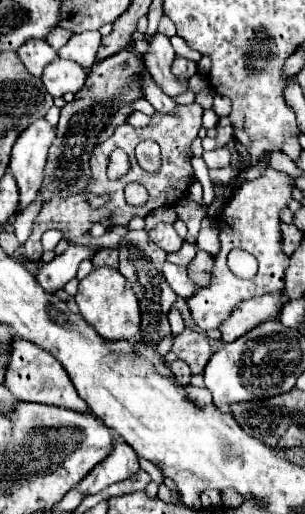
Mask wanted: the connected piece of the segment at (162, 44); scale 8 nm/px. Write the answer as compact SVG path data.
M156 33L150 43L148 43L148 51L142 55L142 63L146 65L146 69L150 71L150 75L158 81L158 85L162 85L164 93L168 97L174 97L178 93L188 91L188 83L186 81L178 81L172 73L170 73L170 65L174 61L176 53L170 45L170 39L162 33Z

